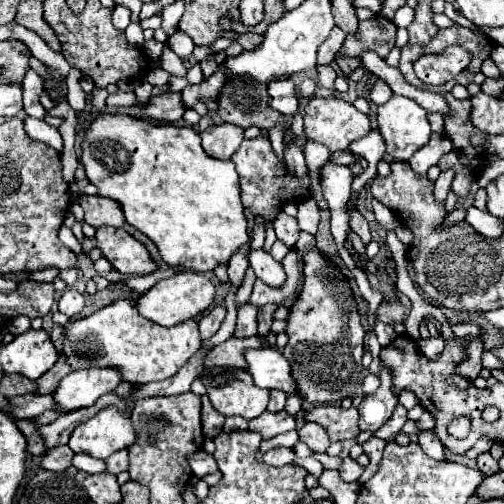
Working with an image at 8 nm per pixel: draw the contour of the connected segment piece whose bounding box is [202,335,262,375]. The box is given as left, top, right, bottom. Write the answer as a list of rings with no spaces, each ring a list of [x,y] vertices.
[[[230,337],[228,341],[224,341],[222,345],[216,345],[214,349],[210,349],[204,357],[204,369],[202,375],[208,373],[212,369],[212,365],[220,365],[220,367],[242,367],[246,369],[246,361],[242,357],[244,349],[252,349],[252,347],[260,347],[260,337]]]

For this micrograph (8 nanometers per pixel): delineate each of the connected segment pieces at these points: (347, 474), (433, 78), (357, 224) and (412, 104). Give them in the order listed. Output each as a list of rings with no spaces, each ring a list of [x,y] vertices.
[[[344,457],[344,463],[342,463],[342,467],[338,471],[340,471],[340,477],[350,483],[350,481],[358,481],[360,479],[360,475],[364,473],[364,467],[356,459]]]
[[[450,46],[438,55],[426,53],[416,59],[414,71],[428,85],[444,85],[452,77],[456,77],[470,61],[468,53],[459,53],[463,47]]]
[[[346,205],[346,211],[350,215],[350,229],[354,229],[362,237],[362,241],[368,245],[370,243],[370,227],[368,227],[366,217],[352,205]]]
[[[400,95],[378,107],[378,131],[386,143],[386,153],[394,161],[410,161],[428,143],[432,131],[426,115],[426,109],[416,101]]]

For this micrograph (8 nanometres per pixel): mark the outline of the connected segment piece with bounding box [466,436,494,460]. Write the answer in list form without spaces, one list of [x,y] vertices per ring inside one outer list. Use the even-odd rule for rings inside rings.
[[[484,436],[467,452],[466,457],[474,460],[481,453],[488,452],[493,444],[494,441],[491,438]]]

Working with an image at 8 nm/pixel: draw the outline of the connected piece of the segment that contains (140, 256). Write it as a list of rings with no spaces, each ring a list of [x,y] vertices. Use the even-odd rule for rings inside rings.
[[[98,227],[96,247],[112,263],[112,267],[124,275],[146,275],[156,271],[156,265],[150,259],[146,247],[124,229]]]

